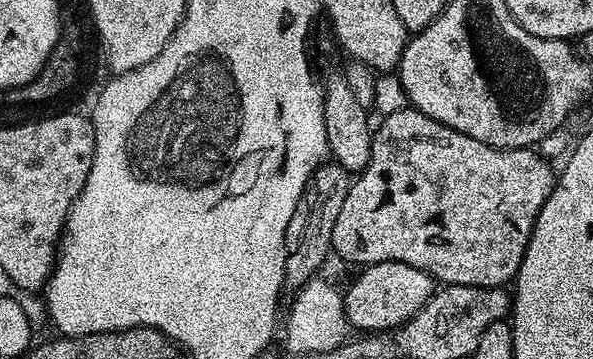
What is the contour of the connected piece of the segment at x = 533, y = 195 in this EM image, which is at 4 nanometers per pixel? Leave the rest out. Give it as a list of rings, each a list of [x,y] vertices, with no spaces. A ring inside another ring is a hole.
[[[404,107],[405,109],[397,109],[394,113],[389,113],[381,121],[381,126],[376,126],[373,135],[373,150],[371,151],[371,159],[367,163],[367,167],[361,173],[356,174],[355,180],[350,184],[347,191],[347,199],[343,199],[343,208],[339,210],[338,217],[335,218],[335,231],[331,231],[331,243],[333,244],[332,252],[337,253],[345,261],[350,261],[356,267],[364,267],[366,265],[374,265],[375,263],[383,263],[384,261],[394,261],[395,263],[407,263],[411,267],[419,267],[419,271],[423,271],[428,277],[433,278],[434,282],[441,285],[470,285],[471,287],[487,287],[495,289],[505,287],[516,278],[519,267],[523,263],[523,255],[527,251],[527,243],[531,239],[531,231],[535,227],[535,219],[539,219],[539,211],[543,211],[543,203],[547,203],[547,199],[551,195],[555,184],[555,169],[552,169],[550,162],[542,157],[540,152],[528,149],[496,149],[487,143],[479,143],[479,139],[471,139],[471,135],[463,135],[459,131],[455,131],[451,127],[447,127],[443,123],[439,123],[435,119],[431,119],[427,115],[423,115],[419,110],[412,107]]]

